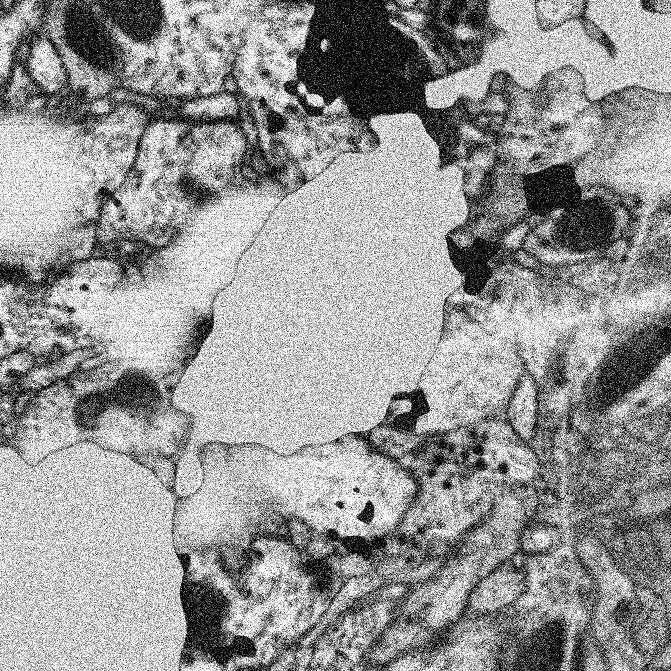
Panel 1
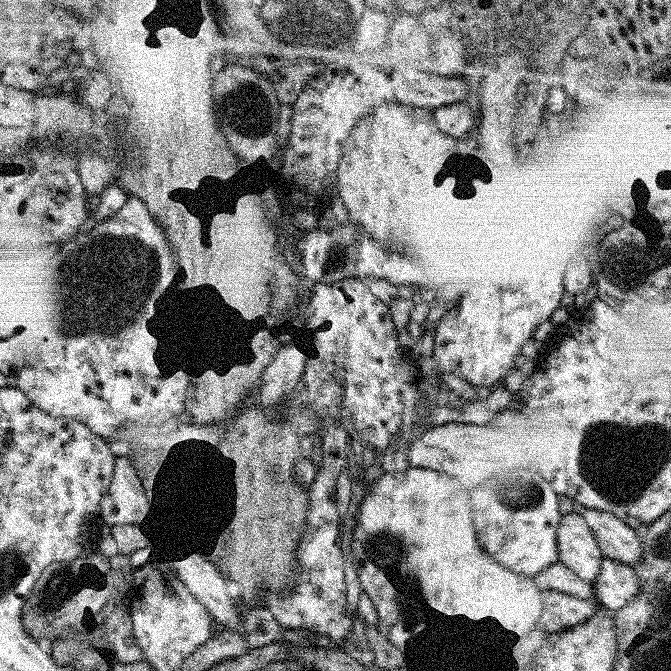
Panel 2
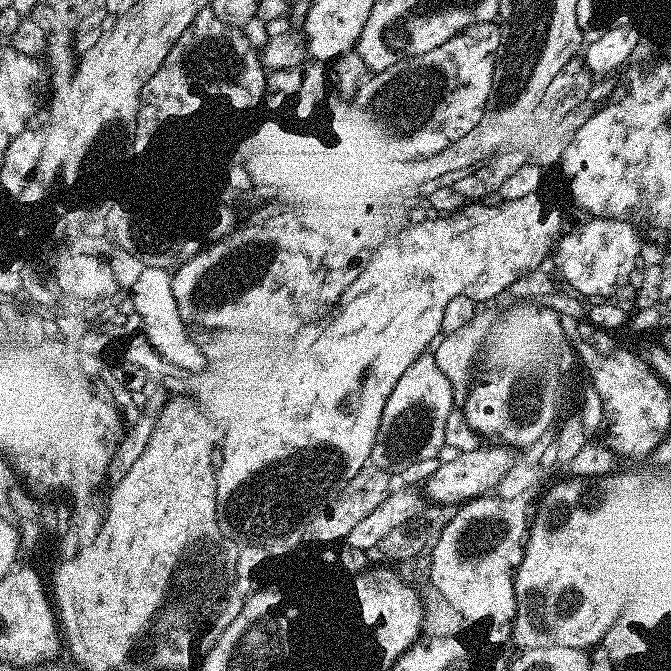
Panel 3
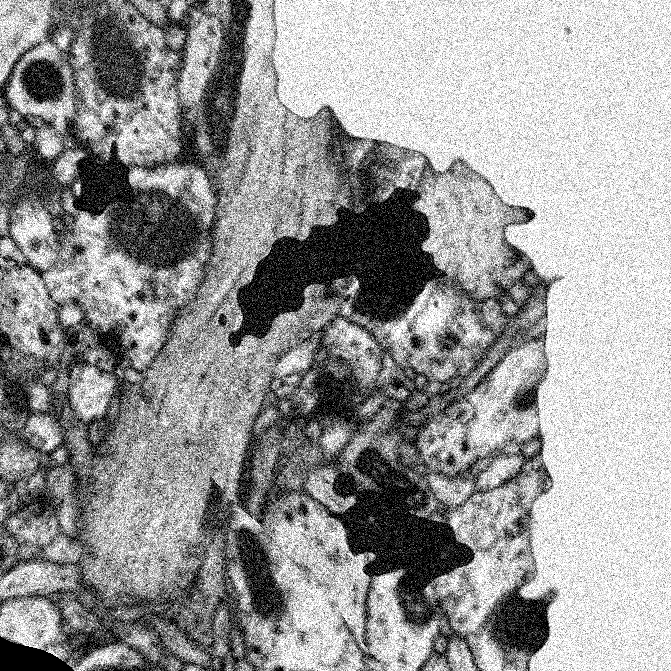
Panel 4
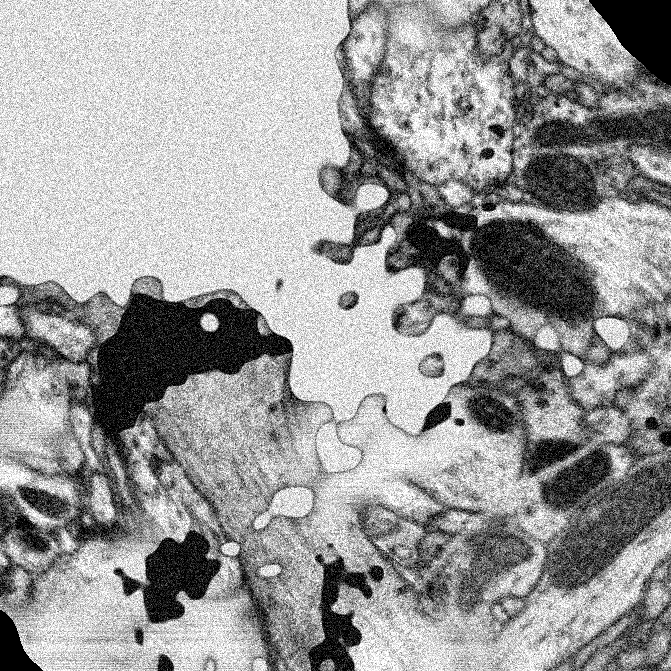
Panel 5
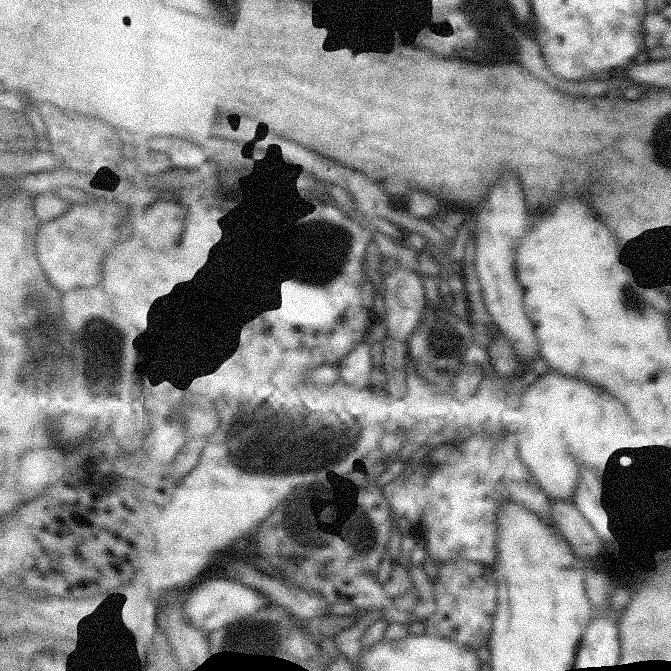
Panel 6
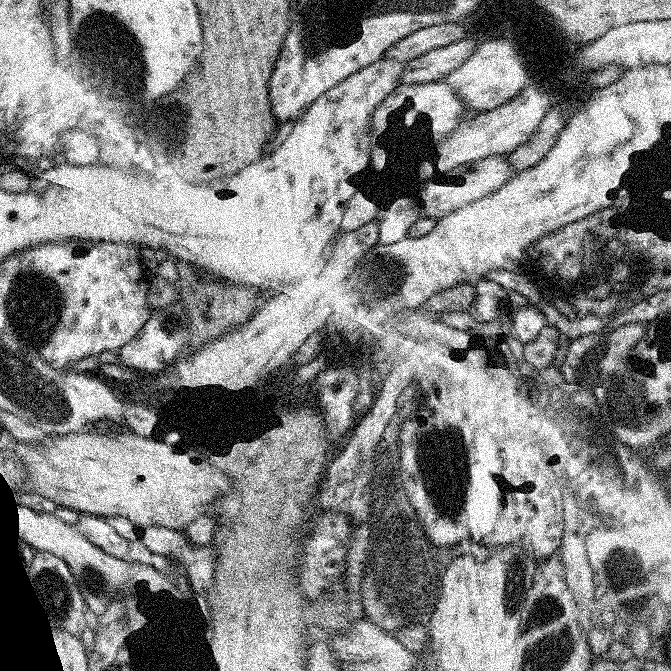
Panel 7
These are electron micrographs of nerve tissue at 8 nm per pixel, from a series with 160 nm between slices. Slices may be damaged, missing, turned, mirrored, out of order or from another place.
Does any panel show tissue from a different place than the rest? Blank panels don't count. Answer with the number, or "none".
3

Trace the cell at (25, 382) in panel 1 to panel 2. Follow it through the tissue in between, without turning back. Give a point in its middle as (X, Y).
(388, 659)

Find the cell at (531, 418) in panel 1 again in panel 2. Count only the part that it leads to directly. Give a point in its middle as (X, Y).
(456, 122)

